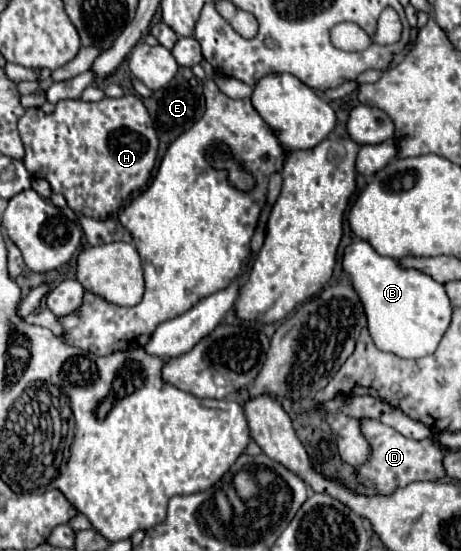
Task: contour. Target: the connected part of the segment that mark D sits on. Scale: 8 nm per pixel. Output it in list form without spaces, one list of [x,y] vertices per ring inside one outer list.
[[[363,419],[361,429],[363,429],[365,439],[373,447],[373,453],[371,453],[371,459],[365,465],[357,467],[357,479],[363,485],[373,485],[377,493],[389,495],[397,487],[405,487],[413,481],[439,481],[441,477],[445,477],[443,449],[441,449],[441,443],[437,441],[437,437],[439,437],[437,431],[433,431],[433,437],[415,441],[415,439],[403,437],[393,427],[383,425],[375,419]]]

